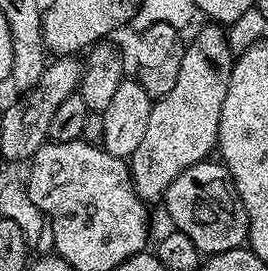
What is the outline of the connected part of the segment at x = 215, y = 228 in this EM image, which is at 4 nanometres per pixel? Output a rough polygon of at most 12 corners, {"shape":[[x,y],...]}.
{"shape":[[222,162],[167,187],[174,230],[204,255],[247,243],[247,214]]}

